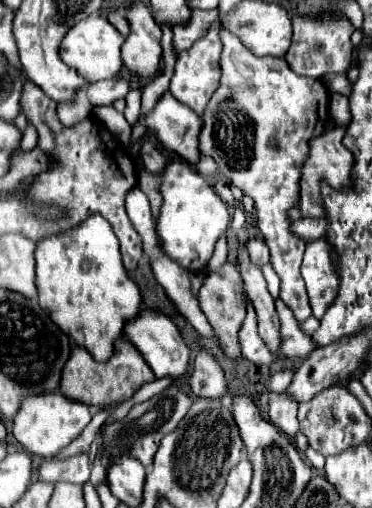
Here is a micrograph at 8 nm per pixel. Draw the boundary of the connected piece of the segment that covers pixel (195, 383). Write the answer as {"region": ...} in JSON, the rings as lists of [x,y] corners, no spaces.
{"region":[[[199,351],[193,371],[189,373],[189,389],[195,397],[223,399],[229,395],[229,387],[221,365],[207,353]]]}

